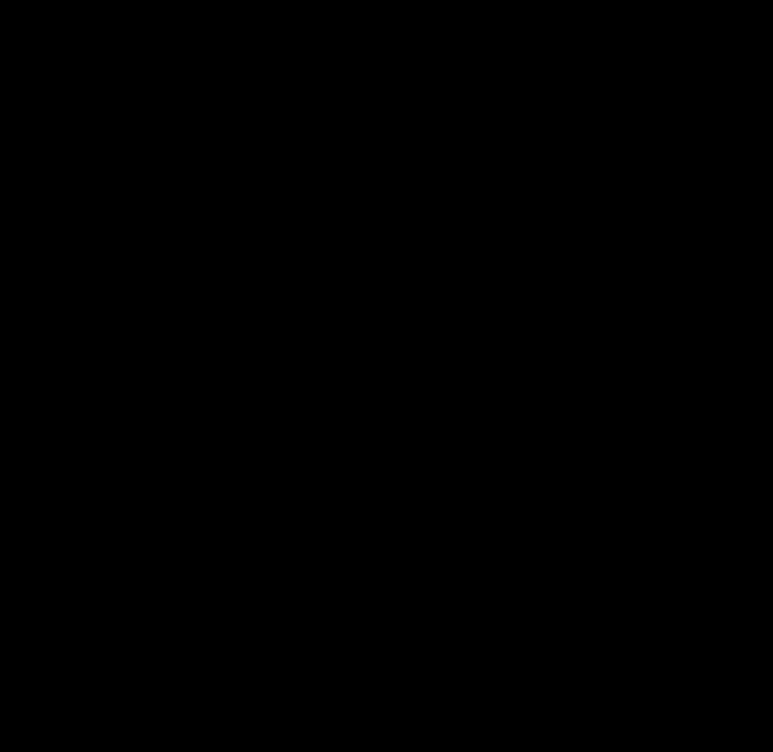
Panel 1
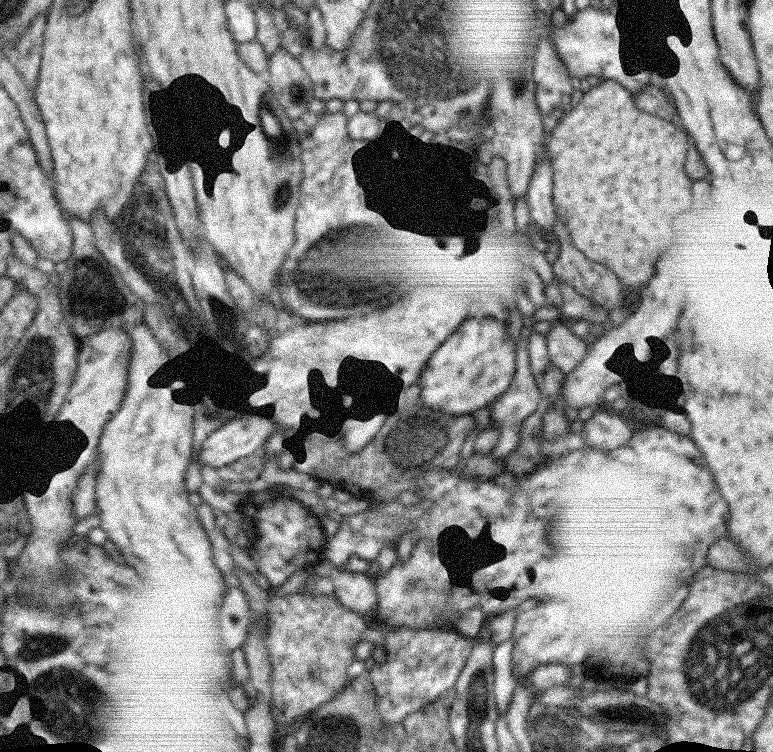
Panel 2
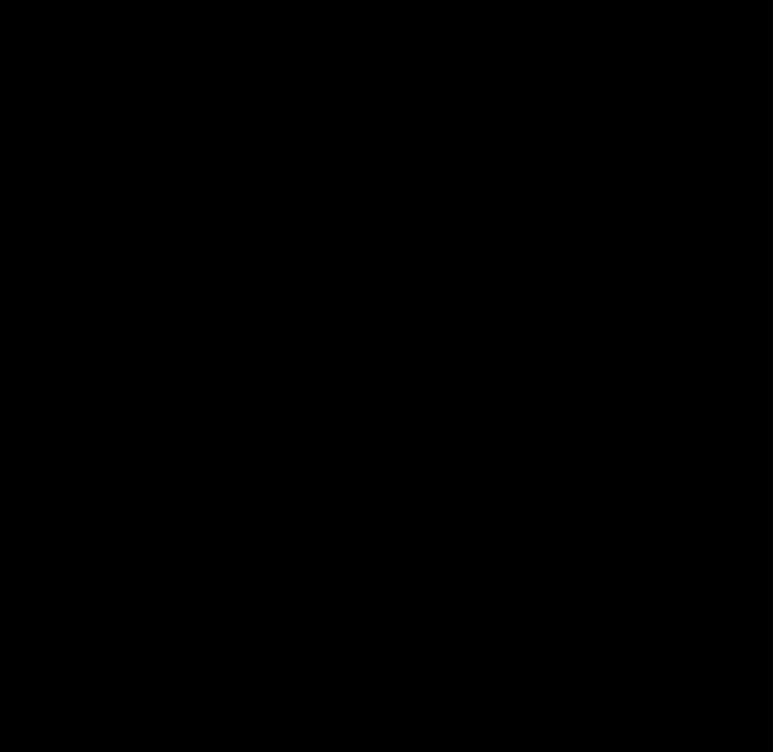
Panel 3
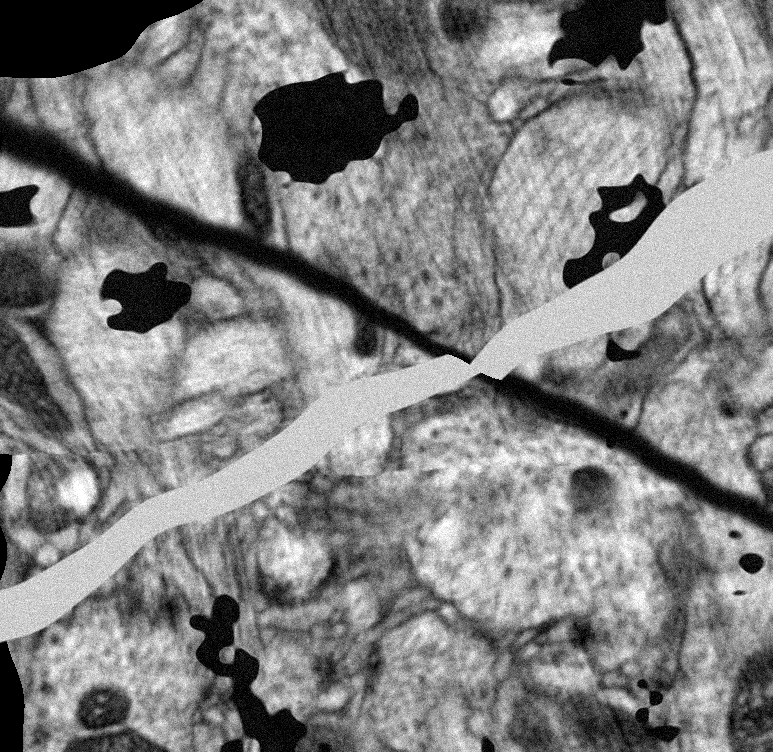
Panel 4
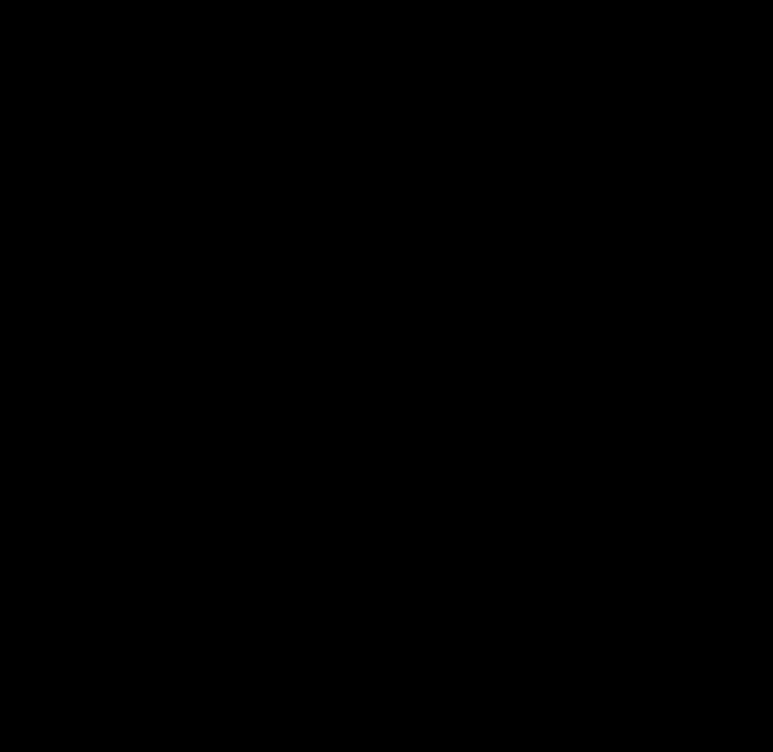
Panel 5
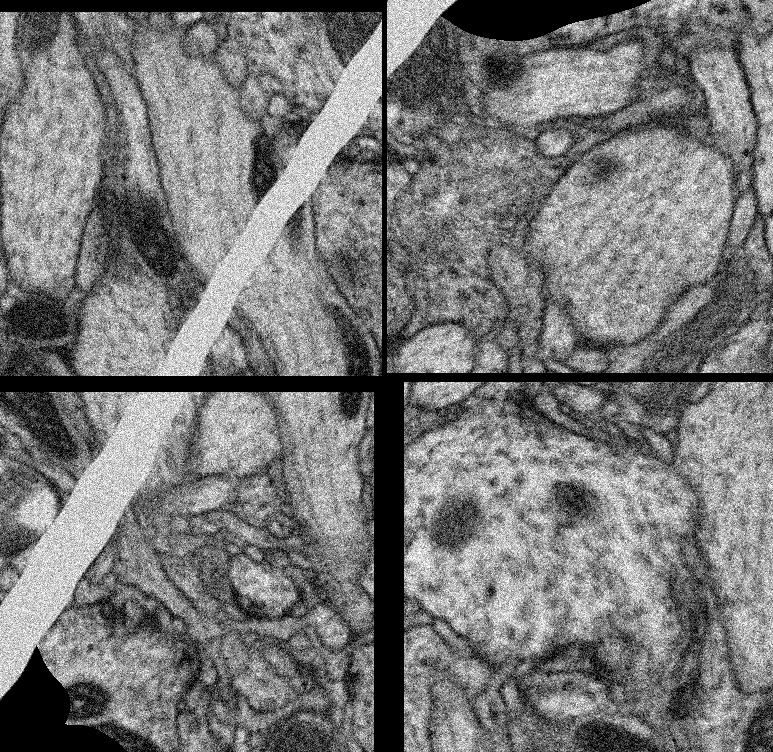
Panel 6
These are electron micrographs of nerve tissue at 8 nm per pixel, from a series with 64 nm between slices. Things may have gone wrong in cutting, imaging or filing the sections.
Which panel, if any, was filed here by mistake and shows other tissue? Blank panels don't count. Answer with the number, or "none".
none

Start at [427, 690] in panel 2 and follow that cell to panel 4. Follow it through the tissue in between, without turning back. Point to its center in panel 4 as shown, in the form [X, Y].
[412, 665]

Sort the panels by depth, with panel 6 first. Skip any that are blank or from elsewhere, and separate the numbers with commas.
6, 4, 2

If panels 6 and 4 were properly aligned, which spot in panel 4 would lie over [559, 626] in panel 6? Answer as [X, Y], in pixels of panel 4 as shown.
[560, 599]

